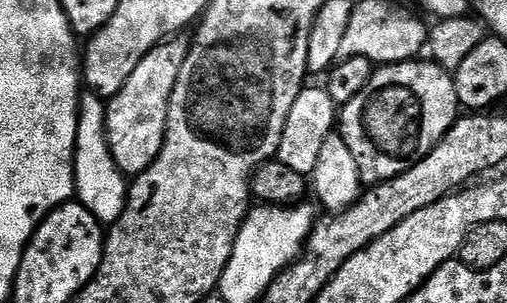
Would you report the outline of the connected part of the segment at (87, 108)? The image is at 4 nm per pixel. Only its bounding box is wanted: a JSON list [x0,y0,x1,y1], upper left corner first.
[73,91,128,225]

